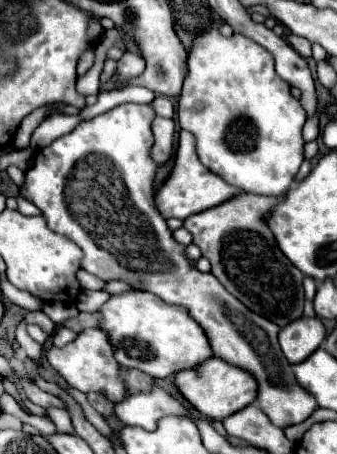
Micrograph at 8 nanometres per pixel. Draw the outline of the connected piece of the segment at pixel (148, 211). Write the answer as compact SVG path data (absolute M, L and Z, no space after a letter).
M125 103L91 121L79 123L71 133L55 139L49 147L37 151L33 167L25 173L25 185L21 187L21 195L41 209L49 229L69 237L71 241L75 241L75 245L81 247L85 255L81 267L85 271L97 275L103 281L125 281L133 289L155 293L169 305L185 307L191 317L205 329L213 353L223 361L231 363L233 367L245 369L249 375L253 375L253 379L257 381L255 403L269 417L269 421L279 429L299 425L311 417L311 413L317 409L317 401L311 393L305 393L305 389L297 385L291 365L283 357L277 343L279 327L273 321L249 311L231 293L225 293L225 287L211 273L199 273L191 265L191 261L183 257L185 247L173 241L165 219L155 209L153 177L157 165L149 157L149 145L153 145L153 117L155 113L151 105Z

